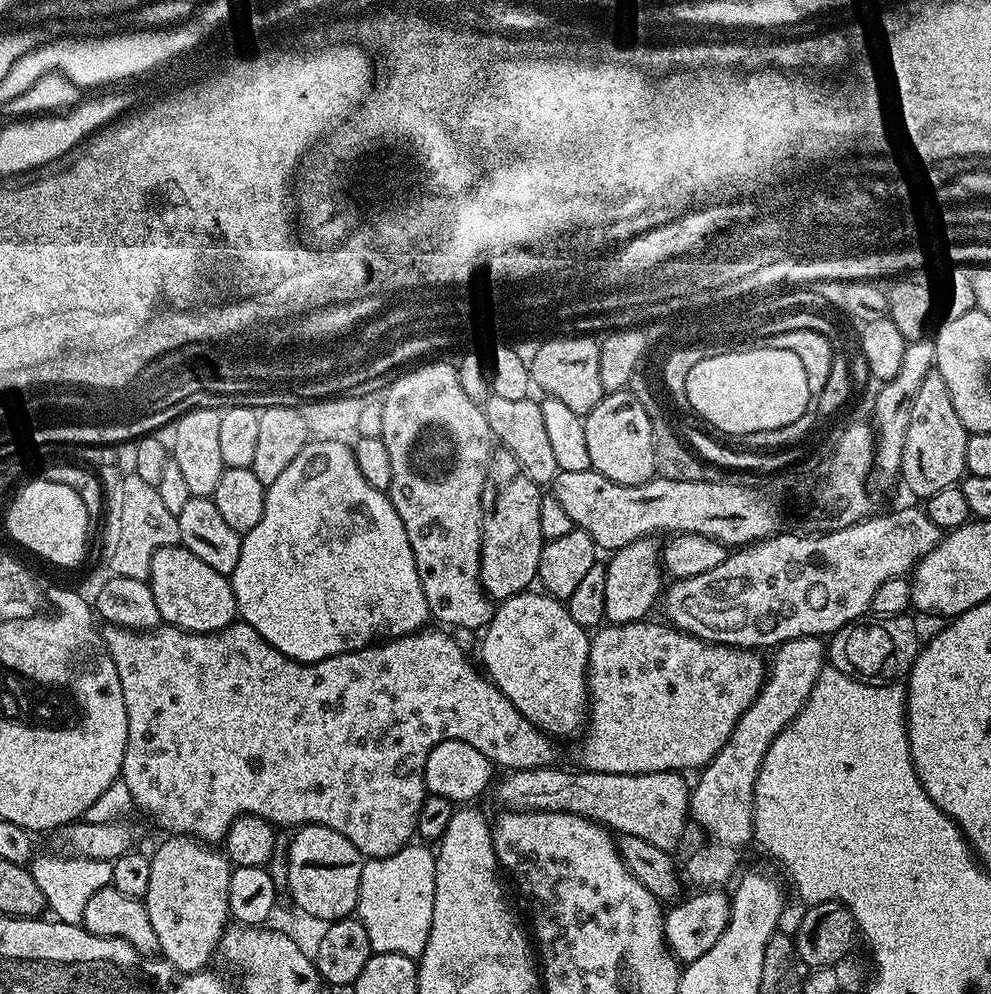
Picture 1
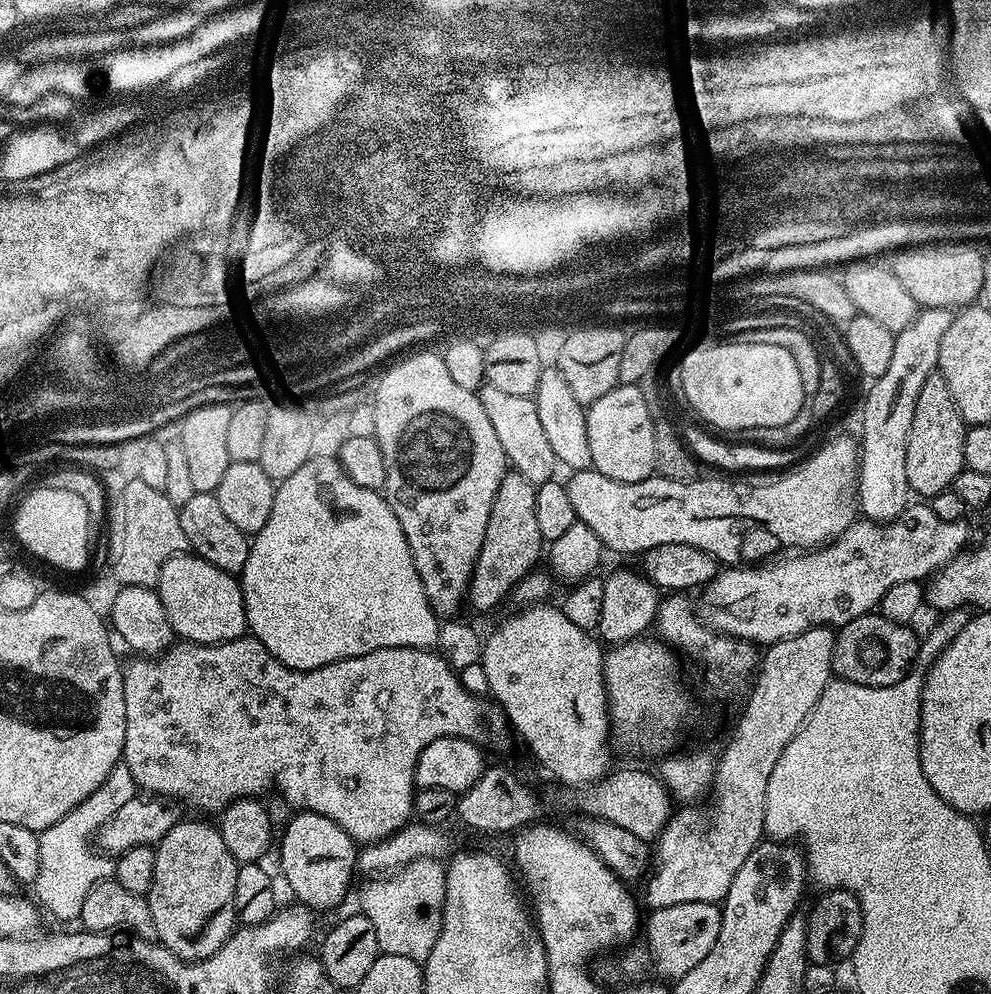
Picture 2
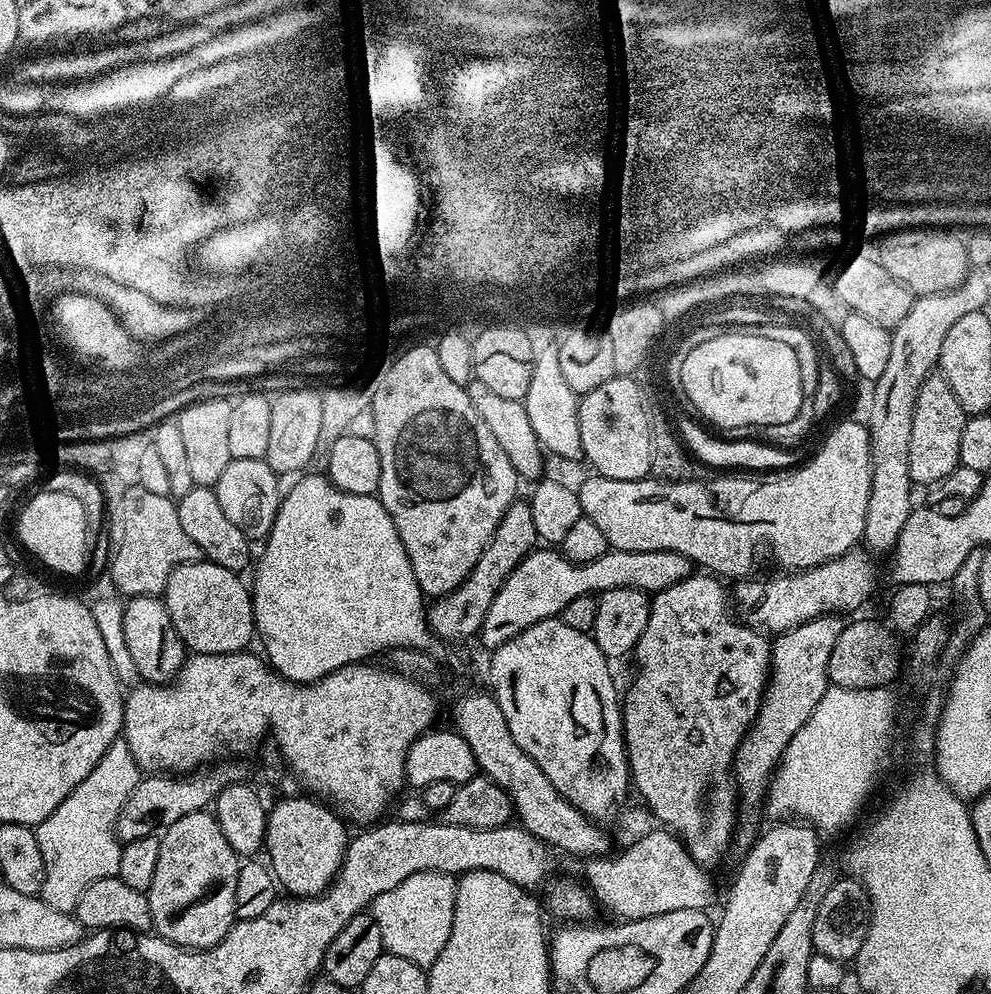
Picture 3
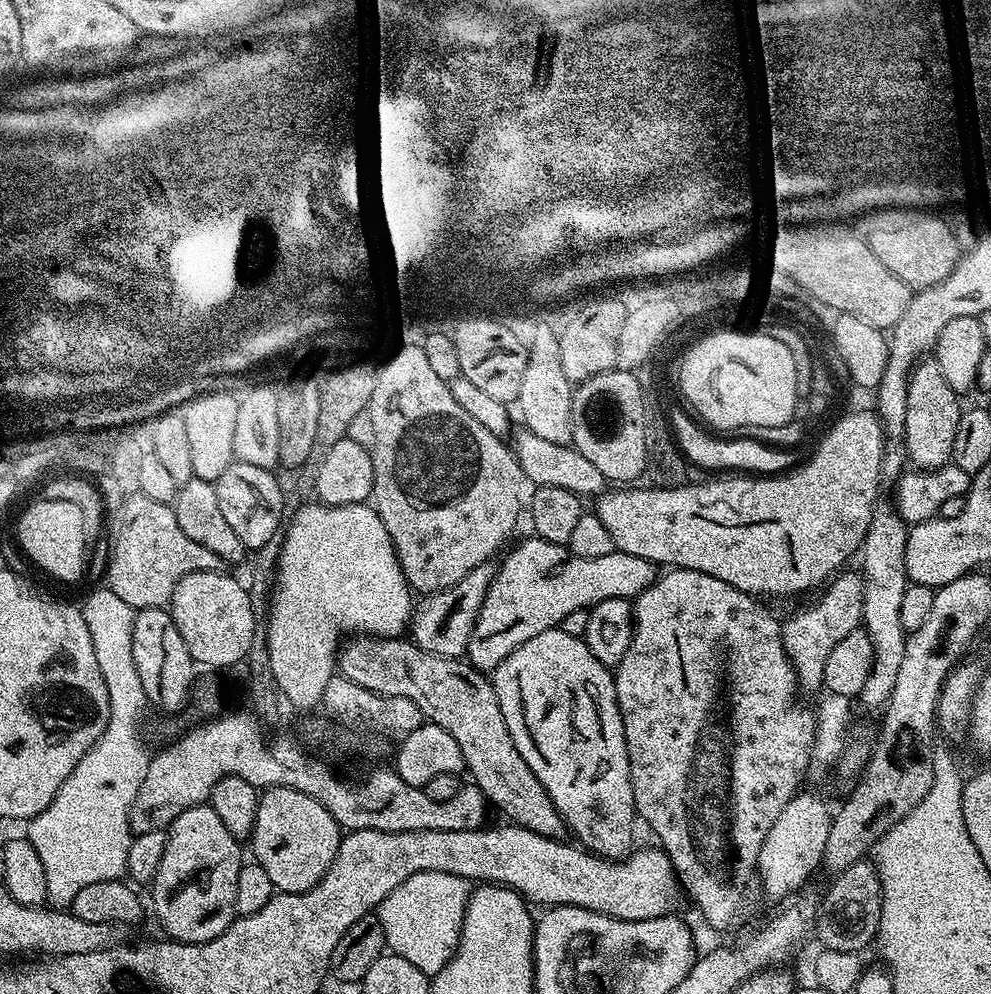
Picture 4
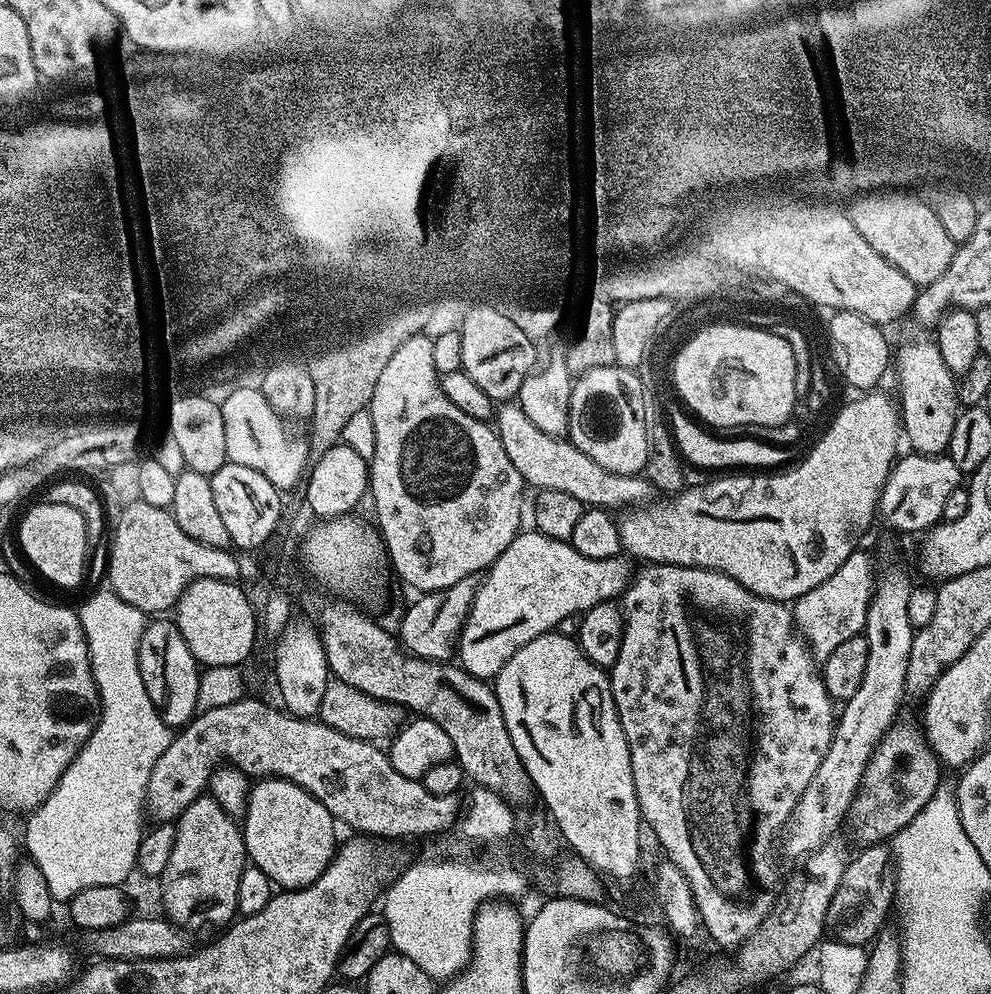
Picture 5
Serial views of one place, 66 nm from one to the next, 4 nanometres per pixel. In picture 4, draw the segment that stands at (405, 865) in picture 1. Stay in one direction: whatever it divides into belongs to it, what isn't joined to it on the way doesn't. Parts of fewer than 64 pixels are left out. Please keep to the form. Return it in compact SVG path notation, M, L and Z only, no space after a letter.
M416 872L385 898L378 909L391 955L414 962L418 970L437 976L452 960L460 944L464 912L468 909L469 881L450 872Z

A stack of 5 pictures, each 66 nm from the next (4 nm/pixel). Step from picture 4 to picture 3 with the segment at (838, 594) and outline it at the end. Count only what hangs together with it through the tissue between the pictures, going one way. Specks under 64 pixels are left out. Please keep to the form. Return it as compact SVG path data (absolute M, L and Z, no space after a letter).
M839 615L819 616L805 624L794 626L779 633L771 641L772 666L768 687L764 689L764 701L756 715L756 721L748 729L744 741L736 751L734 779L738 789L738 804L741 809L752 812L760 803L765 803L770 781L779 765L788 743L810 718L814 706L822 702L822 694L830 686L828 663L830 650L838 642L845 621Z

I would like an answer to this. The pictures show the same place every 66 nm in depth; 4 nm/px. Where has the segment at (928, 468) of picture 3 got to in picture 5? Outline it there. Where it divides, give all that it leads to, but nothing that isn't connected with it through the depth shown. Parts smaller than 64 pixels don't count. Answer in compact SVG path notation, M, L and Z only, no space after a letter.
M912 332L894 348L894 376L900 383L898 411L902 432L912 443L911 451L921 456L938 456L947 453L950 434L958 415L957 377L946 366L942 350L938 350L935 335Z

